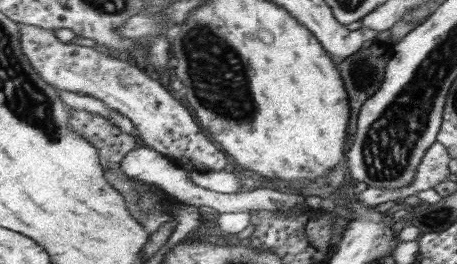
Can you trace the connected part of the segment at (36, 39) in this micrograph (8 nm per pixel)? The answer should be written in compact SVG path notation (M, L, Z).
M26 24L20 33L23 52L30 65L48 83L58 90L91 94L109 108L123 113L134 122L144 146L163 153L189 171L222 171L228 165L228 155L210 141L201 125L196 123L190 109L186 109L172 93L168 93L169 89L164 89L165 85L160 85L138 67L130 65L128 61L108 57L98 52L96 46L62 43L54 30Z

